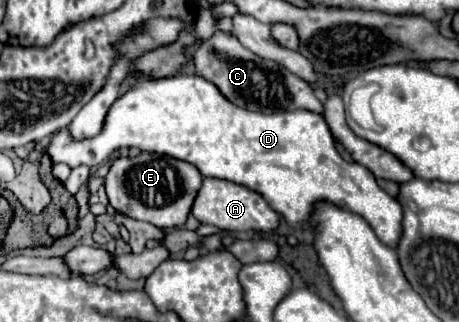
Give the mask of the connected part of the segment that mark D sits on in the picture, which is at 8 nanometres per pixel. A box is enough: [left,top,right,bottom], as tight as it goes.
[47,74,403,248]

